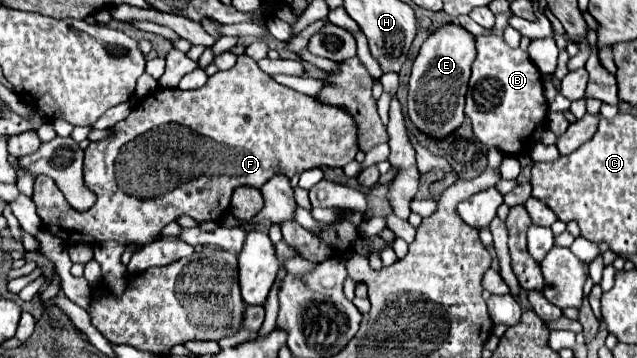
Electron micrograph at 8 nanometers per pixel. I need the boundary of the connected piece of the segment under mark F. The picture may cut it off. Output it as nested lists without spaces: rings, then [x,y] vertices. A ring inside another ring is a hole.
[[[240,55],[232,69],[218,71],[200,89],[154,91],[152,95],[144,97],[126,119],[118,121],[112,131],[114,133],[110,137],[90,143],[84,151],[84,179],[86,185],[96,193],[96,203],[92,209],[84,213],[74,211],[50,177],[36,177],[32,201],[36,203],[36,213],[44,223],[42,229],[60,237],[66,247],[78,241],[90,245],[104,241],[148,245],[160,237],[168,223],[182,215],[190,215],[200,223],[218,223],[230,211],[230,197],[234,189],[244,185],[260,189],[270,177],[274,177],[274,173],[282,173],[292,179],[294,175],[314,167],[344,167],[346,163],[354,161],[358,153],[356,125],[344,109],[324,105],[314,97],[302,95],[272,81],[272,77],[262,73],[256,61],[248,55]],[[182,133],[192,133],[190,137],[198,137],[200,141],[194,147],[190,147],[192,139],[188,139],[188,147],[172,143],[172,139],[180,137]],[[204,141],[210,141],[212,145],[218,143],[218,149],[208,145],[202,147]]]

